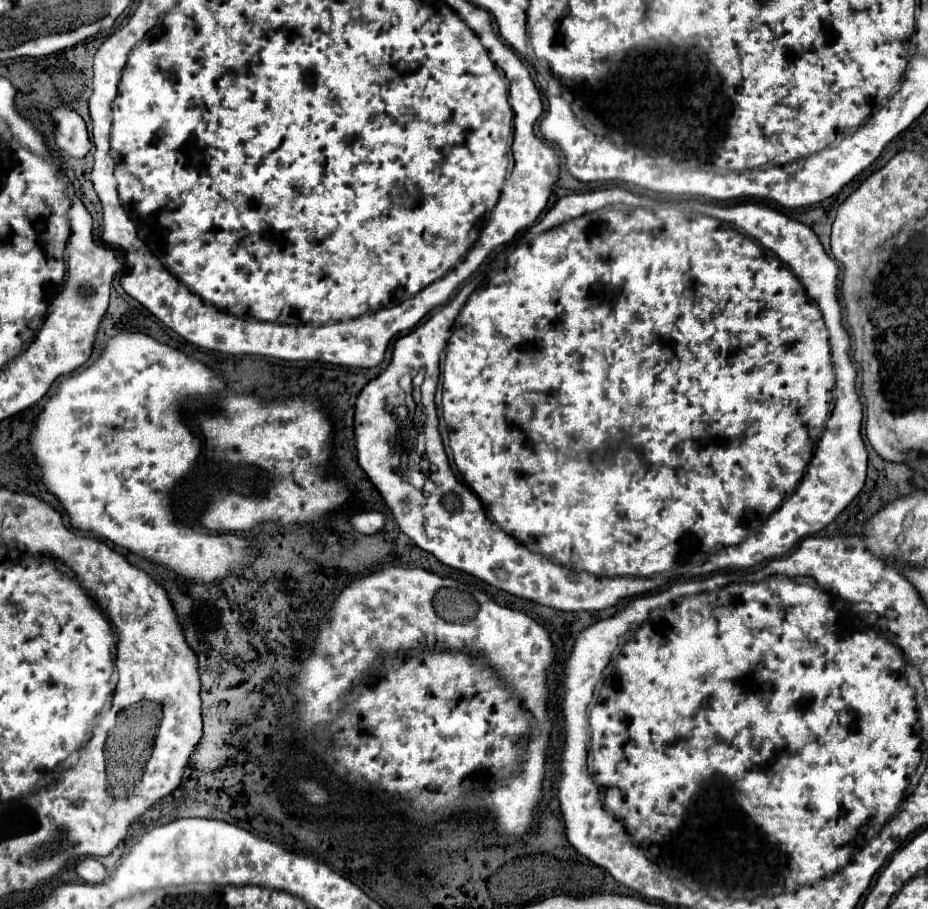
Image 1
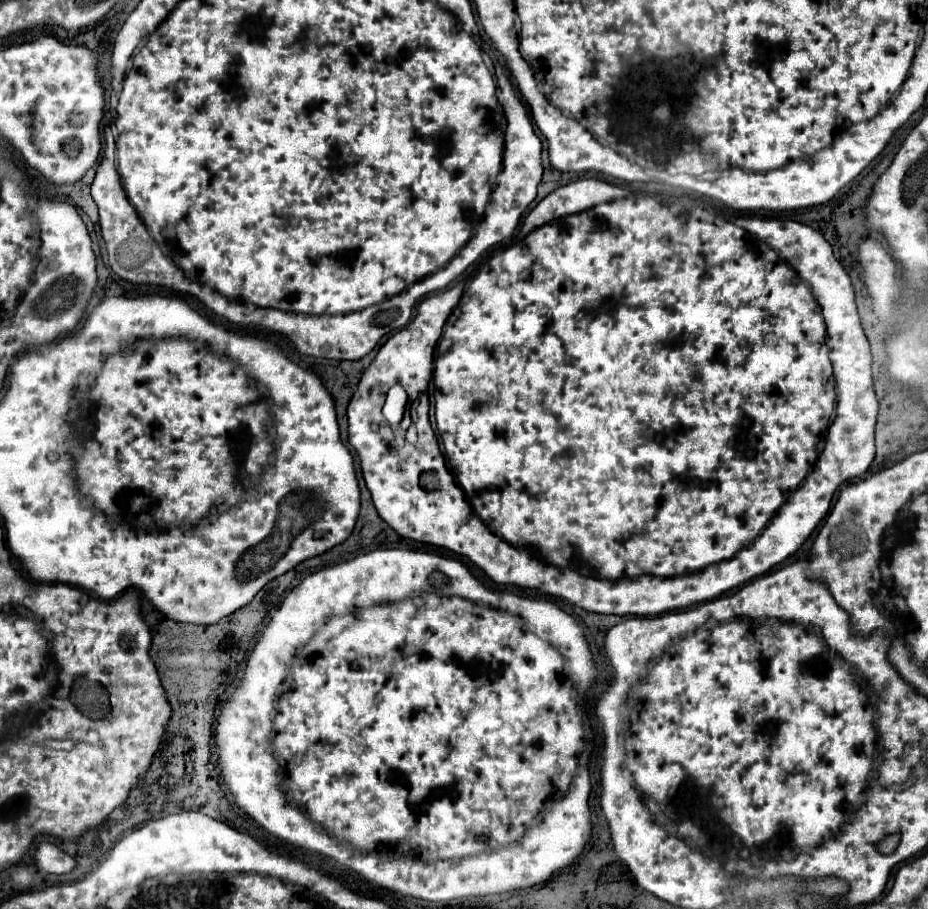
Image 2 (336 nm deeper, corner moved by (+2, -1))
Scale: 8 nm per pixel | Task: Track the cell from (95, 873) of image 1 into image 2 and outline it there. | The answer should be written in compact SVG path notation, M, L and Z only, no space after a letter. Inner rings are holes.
M43 842L37 848L35 862L37 862L39 870L49 872L49 874L69 874L77 866L69 854L65 854L55 844L49 844L49 842Z

